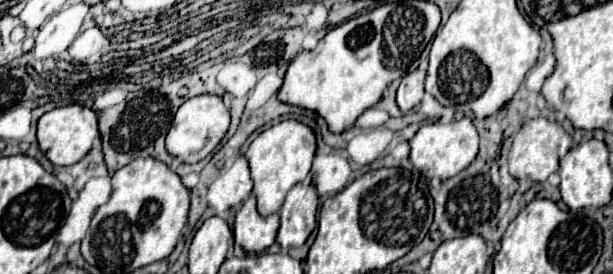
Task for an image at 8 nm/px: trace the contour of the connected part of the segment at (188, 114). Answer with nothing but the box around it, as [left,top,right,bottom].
[167,95,231,163]

